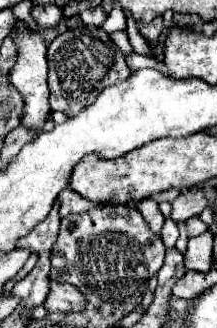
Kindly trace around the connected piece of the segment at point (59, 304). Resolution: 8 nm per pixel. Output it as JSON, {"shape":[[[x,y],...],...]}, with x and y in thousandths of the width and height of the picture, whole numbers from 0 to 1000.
{"shape":[[[235,860],[235,884],[198,933],[217,951],[373,951],[401,933],[401,915],[355,872]]]}

